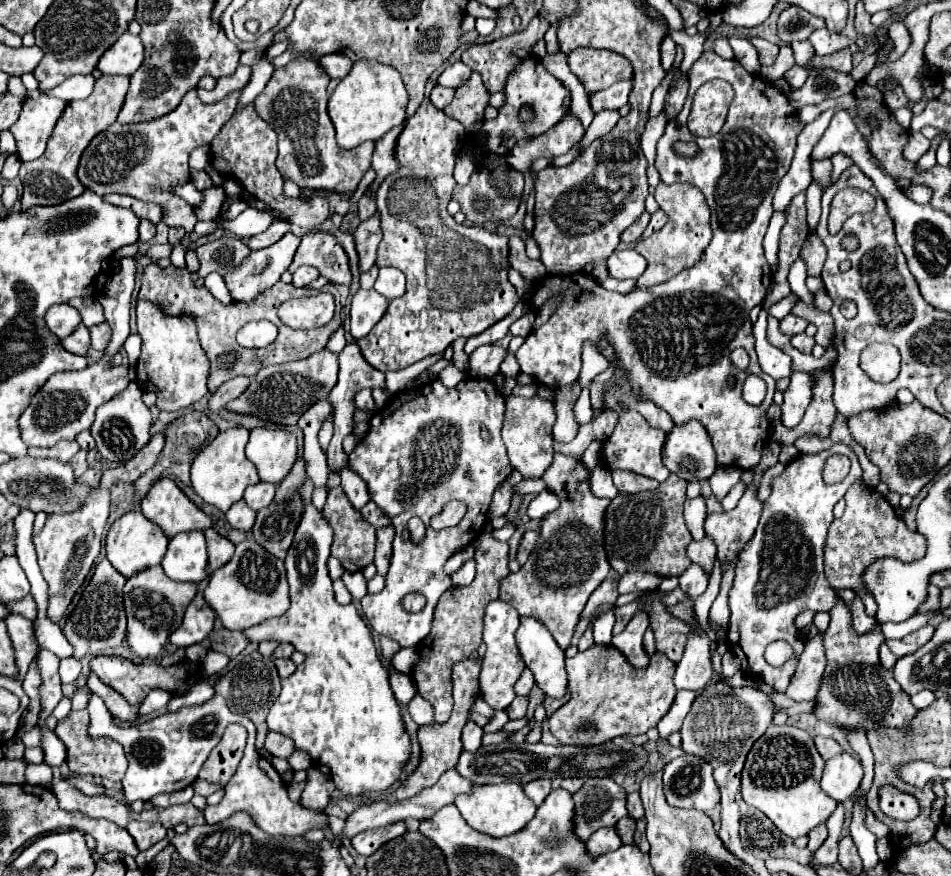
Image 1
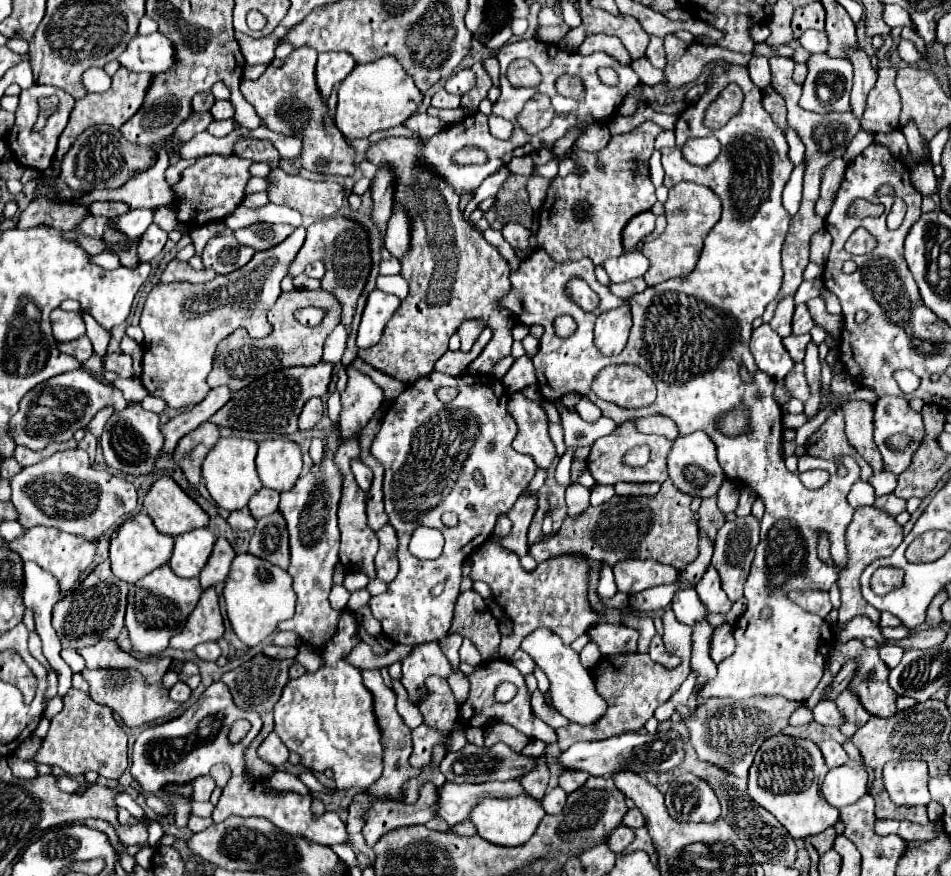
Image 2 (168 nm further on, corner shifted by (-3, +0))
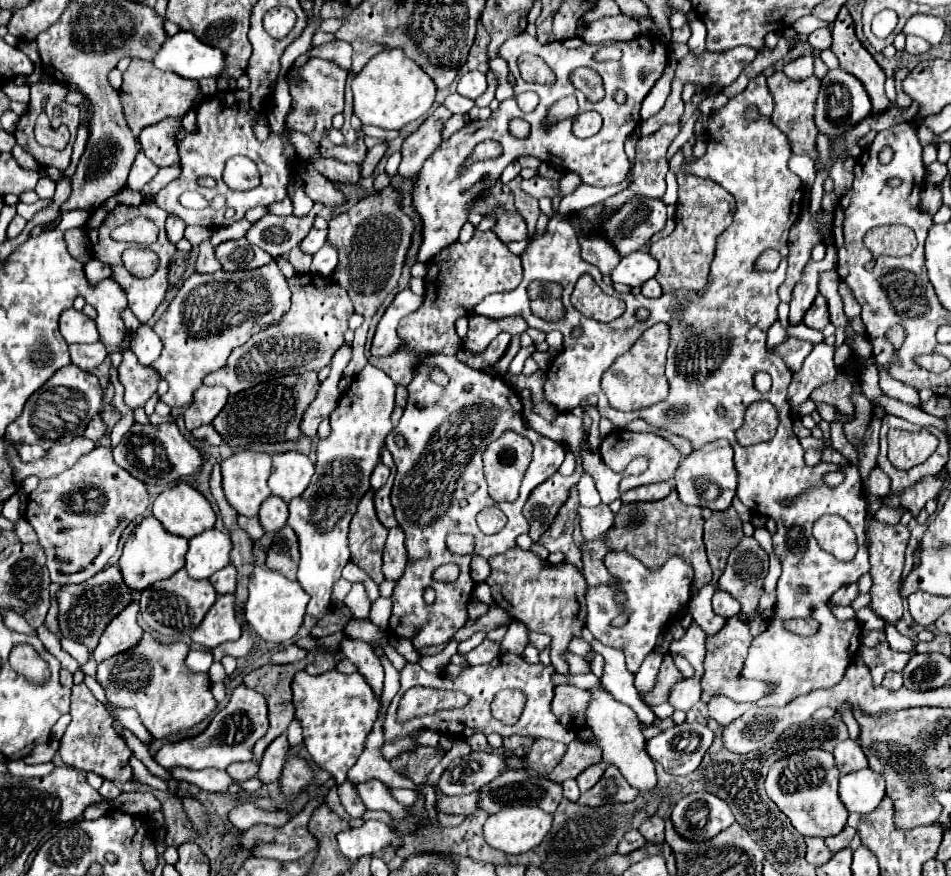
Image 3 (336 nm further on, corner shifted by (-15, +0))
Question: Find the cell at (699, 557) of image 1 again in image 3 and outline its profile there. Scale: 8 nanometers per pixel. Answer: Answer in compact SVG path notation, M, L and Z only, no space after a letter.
M715 590L713 612L721 614L721 616L737 616L741 612L741 606L739 606L739 602L735 602L735 598L731 598L731 594L727 594L723 590Z

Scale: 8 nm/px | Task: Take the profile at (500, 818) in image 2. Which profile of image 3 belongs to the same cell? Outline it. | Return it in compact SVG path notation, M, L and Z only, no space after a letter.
M507 806L491 814L483 824L489 846L507 854L523 854L543 842L553 816L539 806Z

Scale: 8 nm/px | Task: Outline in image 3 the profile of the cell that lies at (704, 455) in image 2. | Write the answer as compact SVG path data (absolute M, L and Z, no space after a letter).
M715 440L715 442L709 442L707 446L701 446L699 450L693 450L689 456L685 456L677 468L675 486L677 486L681 502L685 504L695 504L701 508L711 508L711 510L729 508L735 496L735 488L737 488L733 450L729 442Z

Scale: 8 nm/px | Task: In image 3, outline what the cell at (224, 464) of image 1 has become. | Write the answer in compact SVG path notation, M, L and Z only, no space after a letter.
M241 450L221 462L223 490L227 502L243 516L257 516L263 500L271 496L267 478L271 454Z

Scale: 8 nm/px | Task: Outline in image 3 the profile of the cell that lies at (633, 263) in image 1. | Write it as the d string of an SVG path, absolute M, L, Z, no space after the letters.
M633 252L625 256L617 268L611 272L613 282L621 282L627 286L641 286L645 280L657 274L657 260L647 252Z

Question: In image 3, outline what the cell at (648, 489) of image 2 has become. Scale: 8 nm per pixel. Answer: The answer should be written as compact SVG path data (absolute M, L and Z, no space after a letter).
M659 482L659 484L647 484L633 488L629 492L621 494L623 502L649 502L649 500L661 500L671 492L669 482Z

